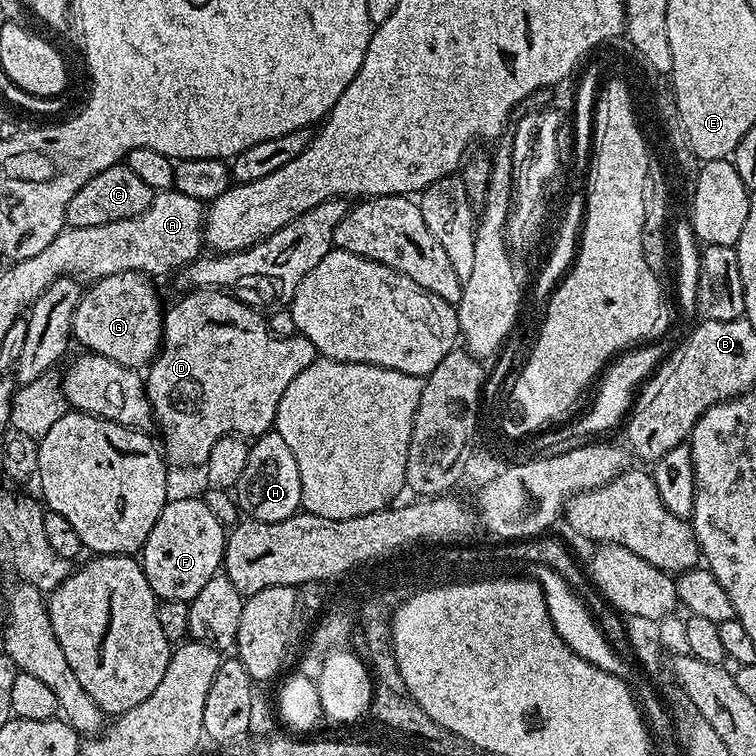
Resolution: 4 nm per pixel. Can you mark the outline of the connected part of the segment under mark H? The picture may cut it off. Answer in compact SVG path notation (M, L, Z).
M269 430L251 441L246 466L235 486L234 495L241 513L253 520L282 522L301 511L302 478L298 474L298 462L282 434Z

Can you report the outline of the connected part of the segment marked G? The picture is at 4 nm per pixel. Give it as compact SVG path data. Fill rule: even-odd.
M119 272L95 281L92 288L81 295L72 319L72 336L81 344L81 349L105 356L127 368L143 369L156 359L156 353L162 347L164 334L164 312L160 308L160 296L145 273Z

